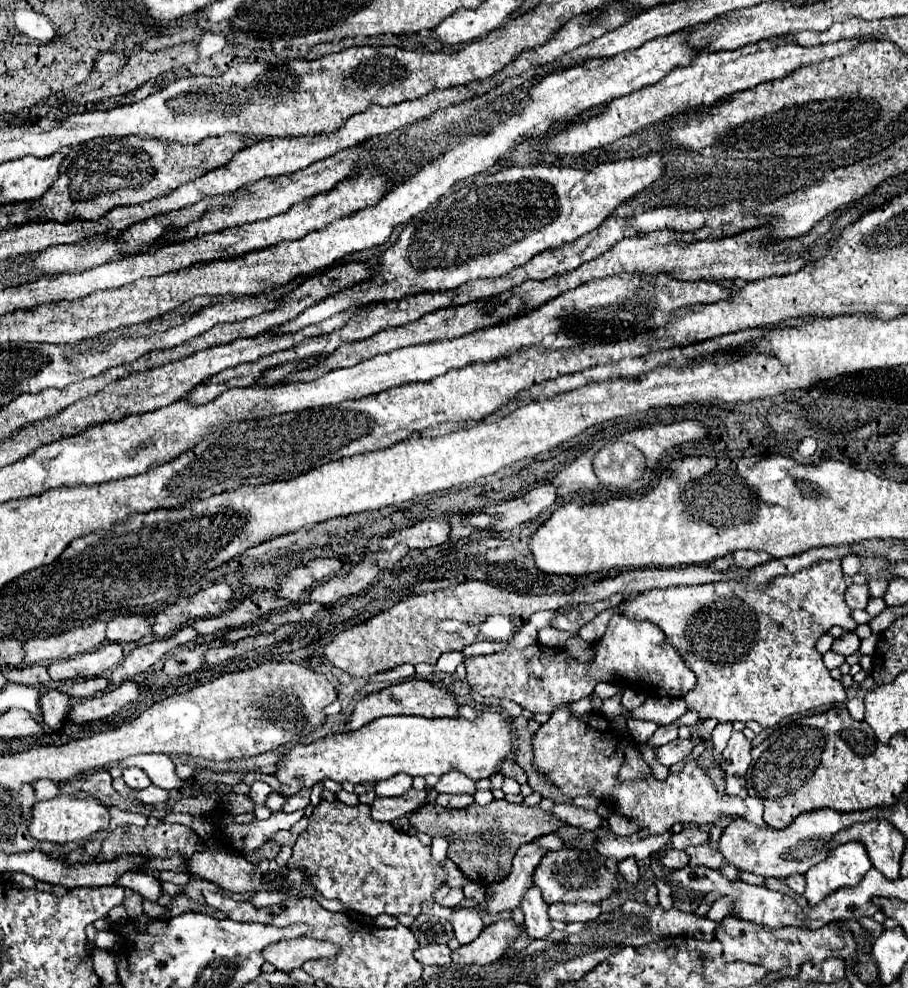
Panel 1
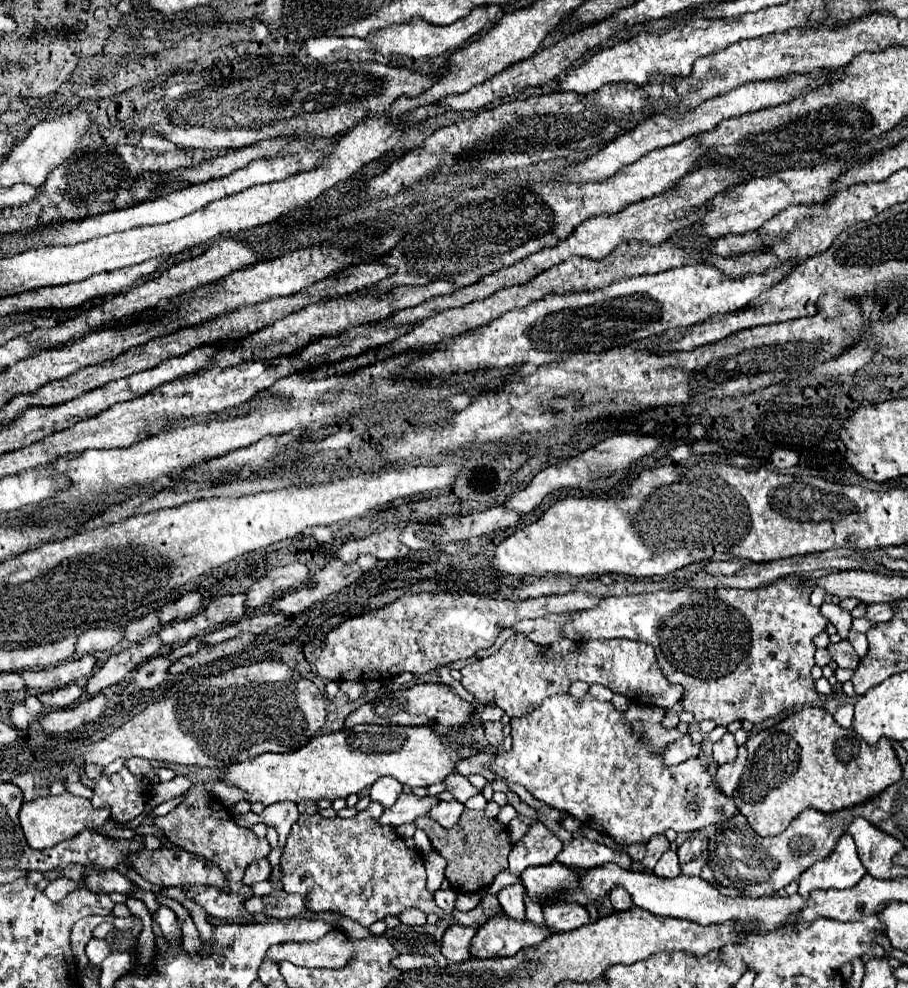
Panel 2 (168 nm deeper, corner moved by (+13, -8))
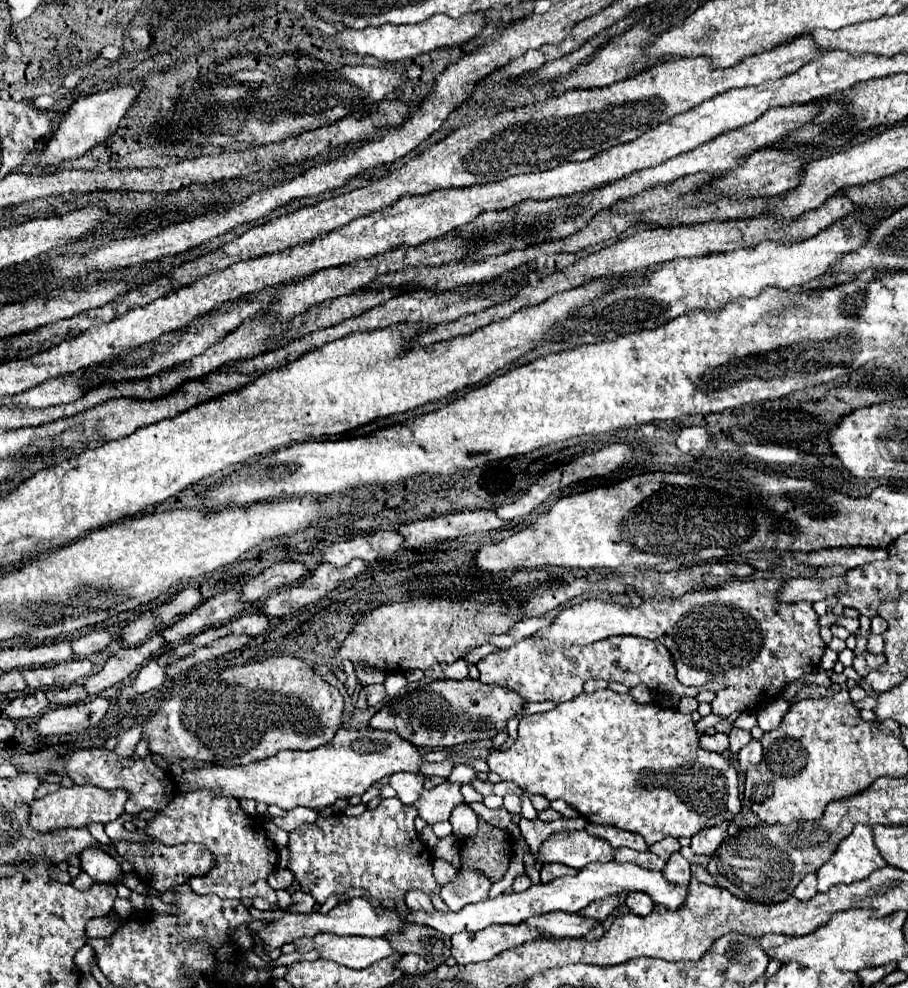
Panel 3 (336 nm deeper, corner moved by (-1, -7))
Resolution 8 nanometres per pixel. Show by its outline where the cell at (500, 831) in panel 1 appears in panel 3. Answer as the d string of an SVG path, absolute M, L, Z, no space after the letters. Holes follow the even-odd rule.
M480 820L476 838L462 840L462 868L480 870L492 882L498 882L508 870L512 844L508 832Z

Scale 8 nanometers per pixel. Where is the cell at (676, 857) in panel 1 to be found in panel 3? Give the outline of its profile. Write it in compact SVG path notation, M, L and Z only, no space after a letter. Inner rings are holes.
M676 852L668 858L662 874L670 884L688 886L690 884L690 862L680 852Z

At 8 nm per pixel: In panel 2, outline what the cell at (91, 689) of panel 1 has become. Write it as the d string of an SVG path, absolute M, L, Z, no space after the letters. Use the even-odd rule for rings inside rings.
M70 683L62 689L42 693L42 695L38 695L38 699L48 707L60 707L62 709L62 707L70 707L70 705L78 703L82 699L82 695L84 695L84 689L76 683Z

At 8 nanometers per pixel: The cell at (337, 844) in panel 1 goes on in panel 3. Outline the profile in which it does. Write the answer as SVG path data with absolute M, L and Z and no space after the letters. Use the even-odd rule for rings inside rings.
M386 798L378 808L366 810L360 816L344 816L332 814L328 818L318 818L314 824L302 824L294 832L290 832L290 862L288 870L300 882L302 890L312 894L320 904L334 892L346 892L348 888L364 888L372 894L374 900L394 900L396 896L404 898L406 890L418 888L426 894L440 892L440 884L432 876L432 850L418 838L414 828L414 818L418 810L414 806L402 804L398 798Z

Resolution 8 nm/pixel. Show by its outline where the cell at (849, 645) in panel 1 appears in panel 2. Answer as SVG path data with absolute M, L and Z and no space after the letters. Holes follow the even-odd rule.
M840 641L836 645L828 645L828 653L830 653L832 661L838 667L850 667L850 669L856 669L858 667L860 657L856 655L854 647L850 645L850 641Z

